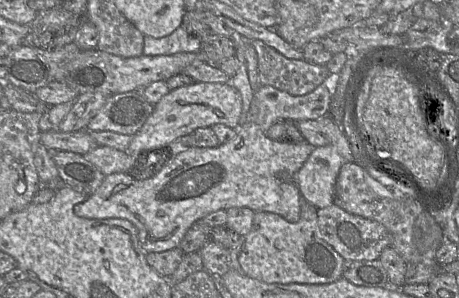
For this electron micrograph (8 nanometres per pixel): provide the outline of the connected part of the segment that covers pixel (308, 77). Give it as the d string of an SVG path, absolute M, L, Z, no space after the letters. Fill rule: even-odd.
M252 40L258 56L261 86L272 86L293 96L303 96L324 83L330 71L326 65L289 59L263 41Z

